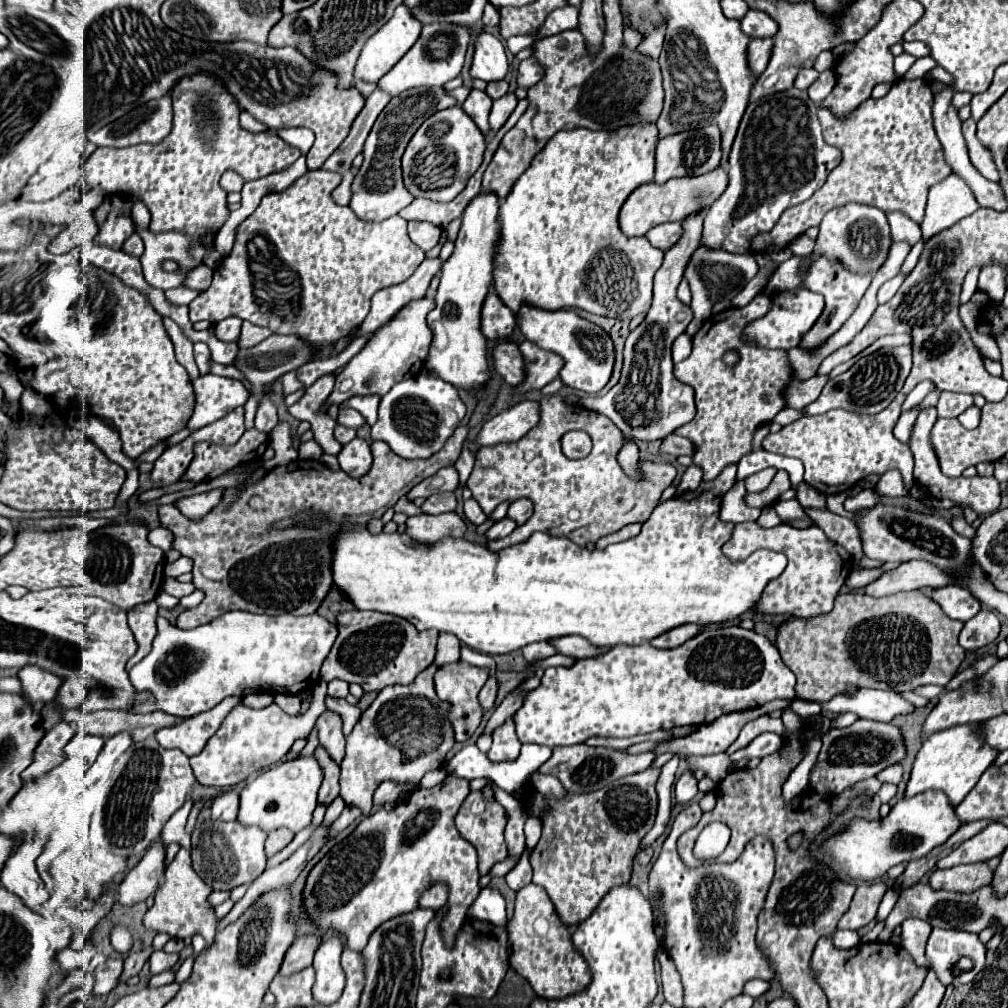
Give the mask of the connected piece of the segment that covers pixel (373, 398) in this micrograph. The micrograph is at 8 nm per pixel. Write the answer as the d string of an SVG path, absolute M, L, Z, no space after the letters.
M355 395L353 399L347 399L339 407L351 407L357 409L365 419L367 425L373 425L377 421L377 405L379 405L379 395Z

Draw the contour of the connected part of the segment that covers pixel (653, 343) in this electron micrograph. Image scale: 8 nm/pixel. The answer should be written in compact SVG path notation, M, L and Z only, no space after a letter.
M697 211L697 215L689 215L689 219L681 221L683 235L665 253L665 261L661 269L655 273L655 285L653 285L653 305L643 319L643 323L629 333L623 349L623 369L619 383L601 399L589 397L587 403L579 399L579 405L591 411L601 411L607 415L627 437L633 439L663 439L673 429L689 423L695 417L695 403L693 403L693 389L673 375L673 361L671 361L671 345L673 341L685 333L689 321L693 319L693 313L687 305L683 305L675 289L681 283L685 265L691 257L691 253L697 249L701 241L701 227L707 211Z

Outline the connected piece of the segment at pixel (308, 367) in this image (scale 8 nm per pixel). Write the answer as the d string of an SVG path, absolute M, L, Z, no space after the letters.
M361 335L361 337L357 337L355 341L351 341L351 345L349 345L345 351L341 351L341 355L333 355L333 357L329 357L329 359L325 359L325 361L309 361L309 363L301 365L301 367L297 369L297 379L299 379L299 381L303 383L303 387L307 389L307 387L313 385L319 377L323 377L323 375L327 375L327 373L333 373L333 371L337 371L339 367L347 365L349 359L353 359L353 355L357 355L357 353L367 345L369 337L371 337L371 335Z

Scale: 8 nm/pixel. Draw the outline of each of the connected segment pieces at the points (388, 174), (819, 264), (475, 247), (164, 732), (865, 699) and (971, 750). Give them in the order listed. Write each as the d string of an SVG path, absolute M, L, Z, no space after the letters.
M415 87L411 91L405 91L403 95L393 97L385 111L377 117L377 123L373 125L367 141L365 141L365 159L359 167L359 173L353 179L351 187L351 209L355 215L363 221L383 221L391 215L397 215L403 207L407 207L413 201L413 195L403 185L401 179L401 155L405 151L405 145L413 137L413 133L419 129L419 125L431 117L433 113L453 107L455 99L449 97L443 87Z
M815 259L811 269L809 269L809 275L803 277L803 287L811 289L811 291L817 291L825 297L825 311L823 315L819 317L819 321L811 327L811 331L801 339L799 347L805 349L805 351L815 351L819 349L835 331L839 331L843 327L843 323L855 313L859 301L863 299L867 287L871 283L871 277L869 275L855 275L855 273L849 273L847 269L843 269L843 265L839 263L829 263L825 259Z
M481 191L465 209L461 217L461 231L455 241L453 255L441 267L441 283L435 295L435 307L427 315L427 323L433 331L433 343L427 357L427 367L439 379L461 385L475 391L489 377L485 335L479 331L481 305L493 281L493 247L499 239L497 225L497 195L493 191Z
M227 697L223 699L213 711L205 711L201 715L193 715L175 727L165 727L155 733L155 739L165 749L181 749L187 757L197 755L201 747L209 741L209 735L217 731L223 723L225 715L241 703L241 697Z
M857 689L849 695L835 695L831 701L821 703L823 713L855 713L861 719L891 721L895 715L913 711L897 691L877 691L877 689Z
M975 723L939 731L931 735L919 749L913 761L905 797L913 797L929 789L939 789L947 795L949 803L957 807L957 803L961 803L961 799L965 799L965 795L975 787L975 783L979 781L983 771L993 763L995 757L997 757L997 751L987 747L987 743L983 743L983 739L977 735Z

